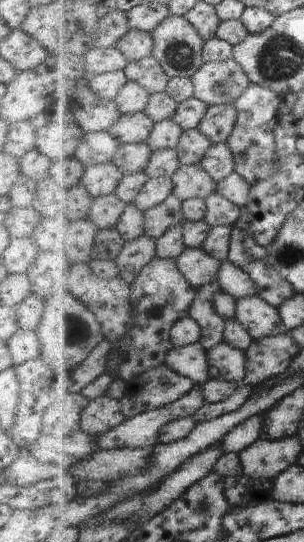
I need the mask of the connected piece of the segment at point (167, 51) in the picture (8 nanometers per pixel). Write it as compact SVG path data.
M167 16L154 31L154 39L154 56L172 79L193 79L206 64L206 42L186 16Z

